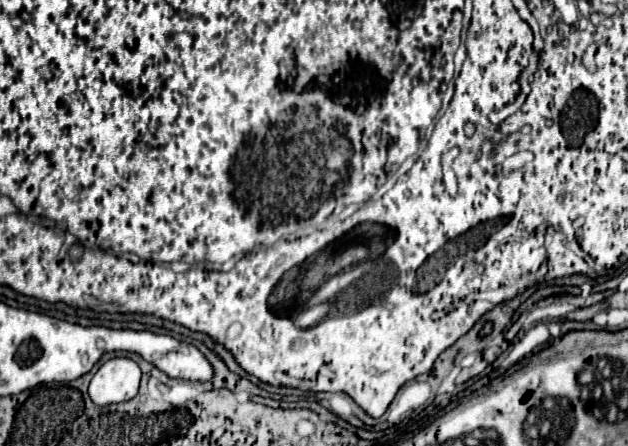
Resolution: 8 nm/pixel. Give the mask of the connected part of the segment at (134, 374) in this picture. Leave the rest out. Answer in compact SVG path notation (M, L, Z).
M113 357L101 365L89 385L89 399L99 405L123 403L137 395L141 381L139 365L129 357Z

